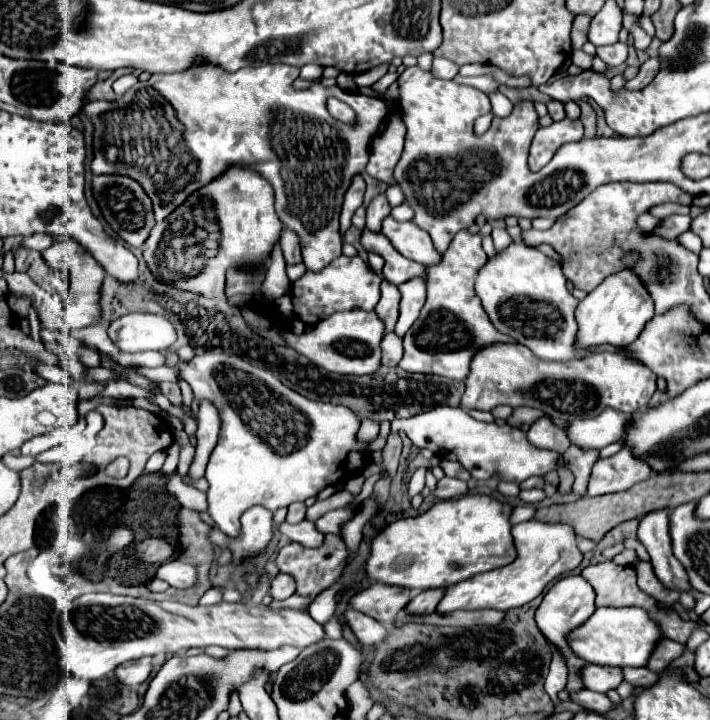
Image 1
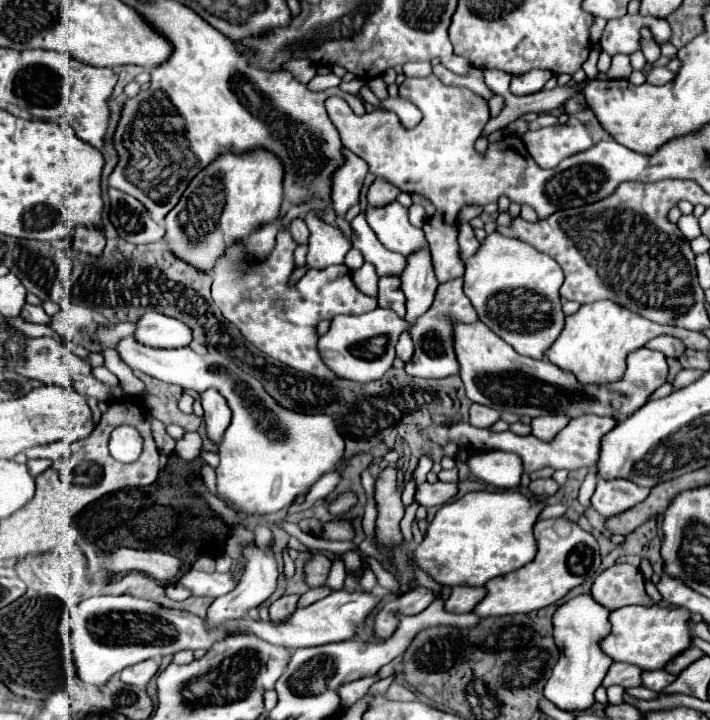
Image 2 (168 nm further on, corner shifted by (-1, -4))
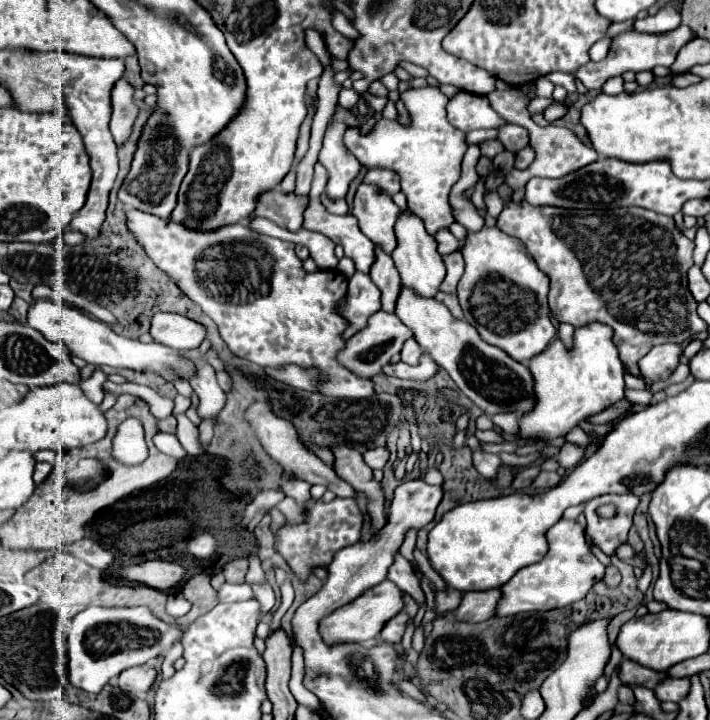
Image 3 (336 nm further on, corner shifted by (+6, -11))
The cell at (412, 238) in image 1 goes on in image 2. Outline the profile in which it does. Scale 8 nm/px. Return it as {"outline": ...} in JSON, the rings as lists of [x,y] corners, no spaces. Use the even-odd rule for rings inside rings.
{"outline":[[[396,201],[386,207],[368,207],[366,221],[380,239],[380,243],[390,251],[408,257],[412,251],[428,249],[422,229],[410,225],[408,209]]]}

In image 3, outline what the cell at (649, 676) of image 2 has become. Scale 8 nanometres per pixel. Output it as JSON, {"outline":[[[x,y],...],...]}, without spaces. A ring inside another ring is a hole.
{"outline":[[[667,678],[655,688],[655,694],[659,700],[681,702],[689,694],[689,678]]]}

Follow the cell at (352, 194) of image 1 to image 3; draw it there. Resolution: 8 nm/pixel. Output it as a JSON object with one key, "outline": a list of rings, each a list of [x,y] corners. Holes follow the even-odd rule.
{"outline":[[[329,122],[323,138],[323,148],[319,152],[319,162],[329,172],[329,182],[327,182],[329,198],[345,198],[351,180],[357,176],[361,168],[359,160],[343,144],[345,130],[347,124]]]}

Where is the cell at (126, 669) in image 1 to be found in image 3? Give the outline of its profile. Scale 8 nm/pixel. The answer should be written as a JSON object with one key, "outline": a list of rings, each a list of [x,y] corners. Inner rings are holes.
{"outline":[[[135,666],[119,674],[117,684],[125,692],[147,692],[155,684],[157,672],[151,666]]]}

